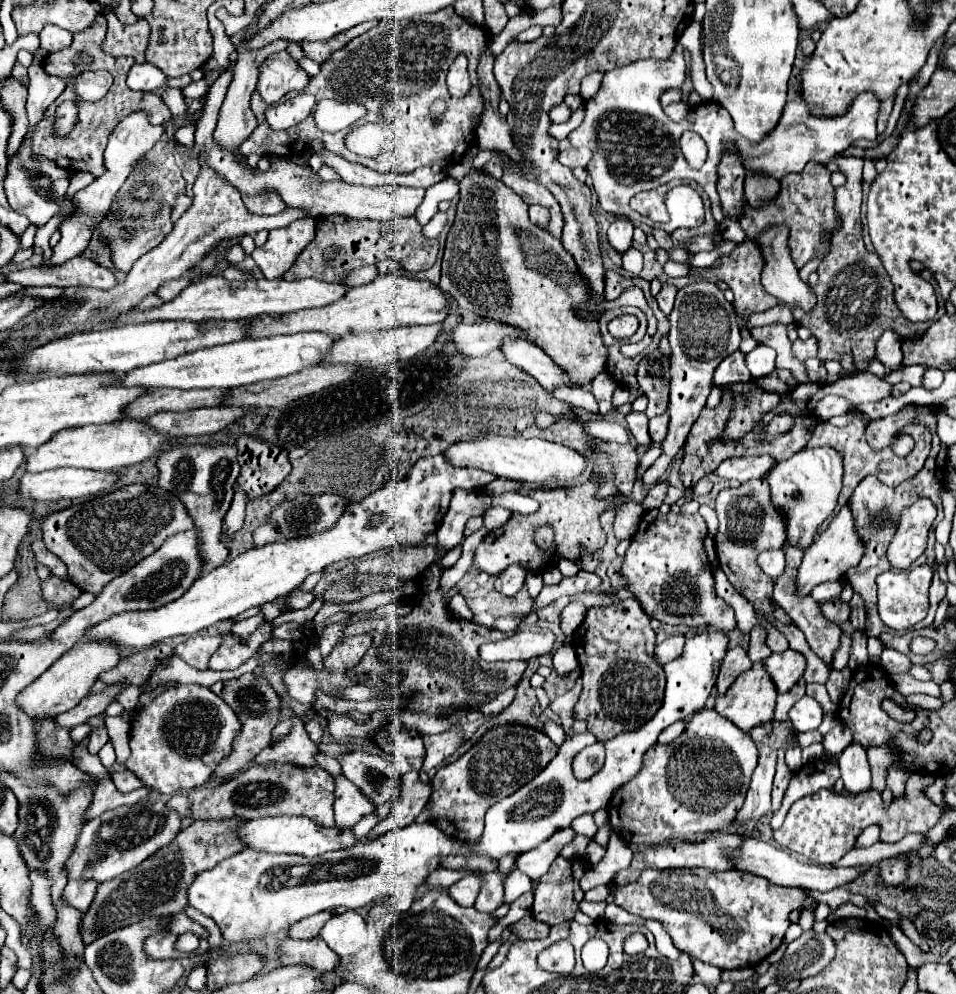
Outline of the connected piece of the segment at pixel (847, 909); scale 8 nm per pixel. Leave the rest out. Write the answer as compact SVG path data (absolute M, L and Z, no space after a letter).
M847 902L841 905L837 910L832 912L827 917L827 920L830 923L832 923L833 921L837 921L837 919L843 919L843 918L866 919L866 917L867 913L864 908L854 905L852 902Z

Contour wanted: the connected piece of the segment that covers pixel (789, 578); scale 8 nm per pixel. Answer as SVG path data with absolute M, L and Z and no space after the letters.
M785 543L785 545L783 545L783 551L785 551L785 561L787 561L787 563L785 563L785 573L781 573L781 577L777 577L777 581L775 581L773 599L775 599L775 603L795 621L795 625L805 633L805 637L807 637L811 649L813 649L821 659L833 657L835 649L839 647L839 633L841 633L841 629L839 629L837 625L829 623L829 621L821 615L819 605L817 605L811 597L799 599L799 597L795 595L795 573L797 573L797 567L799 567L799 563L801 563L803 549L797 549L797 545Z

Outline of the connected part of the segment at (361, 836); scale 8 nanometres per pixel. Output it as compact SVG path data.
M373 813L373 815L367 815L367 817L363 817L355 827L353 827L353 833L355 833L355 837L357 837L357 841L365 841L367 839L367 835L369 835L369 831L377 825L377 815Z

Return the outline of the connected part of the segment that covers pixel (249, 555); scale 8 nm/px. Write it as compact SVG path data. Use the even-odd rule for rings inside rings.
M443 455L423 457L409 469L405 479L387 481L381 489L363 501L349 505L333 529L305 539L275 541L249 549L237 555L233 561L209 571L207 575L201 575L177 601L171 601L161 609L117 613L99 625L89 627L85 635L89 641L107 641L127 651L147 649L153 643L175 635L193 635L217 621L231 619L251 607L261 607L263 603L285 597L297 589L307 575L321 571L337 561L359 559L367 553L397 545L421 543L425 537L435 533L439 521L445 517L453 489L481 489L493 479L495 475L479 469L451 467L445 463ZM375 513L383 515L383 523L369 529L367 523Z

